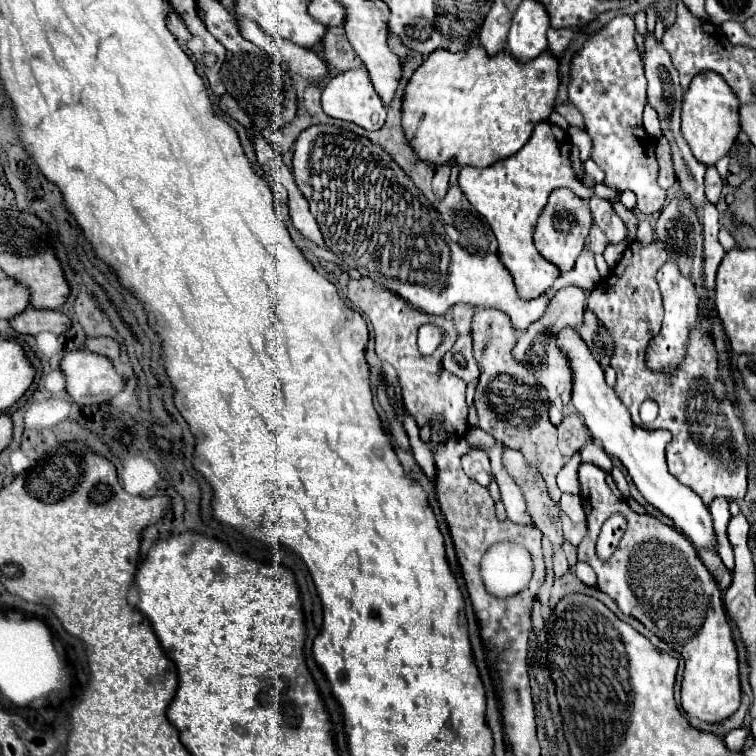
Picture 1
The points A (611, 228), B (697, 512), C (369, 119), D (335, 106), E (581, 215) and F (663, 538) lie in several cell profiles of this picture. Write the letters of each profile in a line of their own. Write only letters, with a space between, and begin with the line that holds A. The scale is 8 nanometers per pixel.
A
B
C D
E
F

